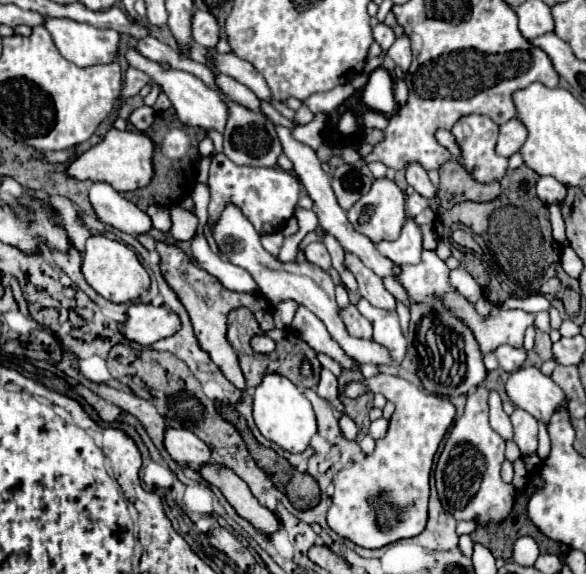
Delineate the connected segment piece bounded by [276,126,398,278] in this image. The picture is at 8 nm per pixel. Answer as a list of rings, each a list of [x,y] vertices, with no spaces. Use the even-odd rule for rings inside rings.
[[[276,126],[276,132],[278,132],[278,136],[280,136],[282,154],[284,154],[284,156],[288,156],[288,158],[290,158],[290,162],[294,164],[294,174],[298,176],[300,184],[306,188],[308,196],[310,196],[310,198],[312,198],[312,202],[314,202],[314,204],[312,204],[312,210],[316,212],[316,216],[318,216],[318,222],[320,222],[322,230],[324,230],[326,234],[334,236],[346,252],[352,252],[354,256],[358,256],[358,258],[360,258],[368,268],[372,268],[378,276],[382,276],[382,278],[384,278],[384,276],[394,276],[394,274],[398,272],[398,266],[396,266],[394,262],[390,262],[388,258],[384,258],[384,256],[376,250],[376,246],[374,246],[374,244],[372,244],[364,234],[356,232],[356,230],[352,228],[352,224],[348,222],[346,212],[340,208],[340,204],[336,202],[336,196],[334,196],[334,192],[332,192],[330,176],[322,170],[322,164],[320,164],[320,160],[318,160],[316,152],[314,152],[308,144],[298,142],[298,140],[292,136],[292,128]]]

